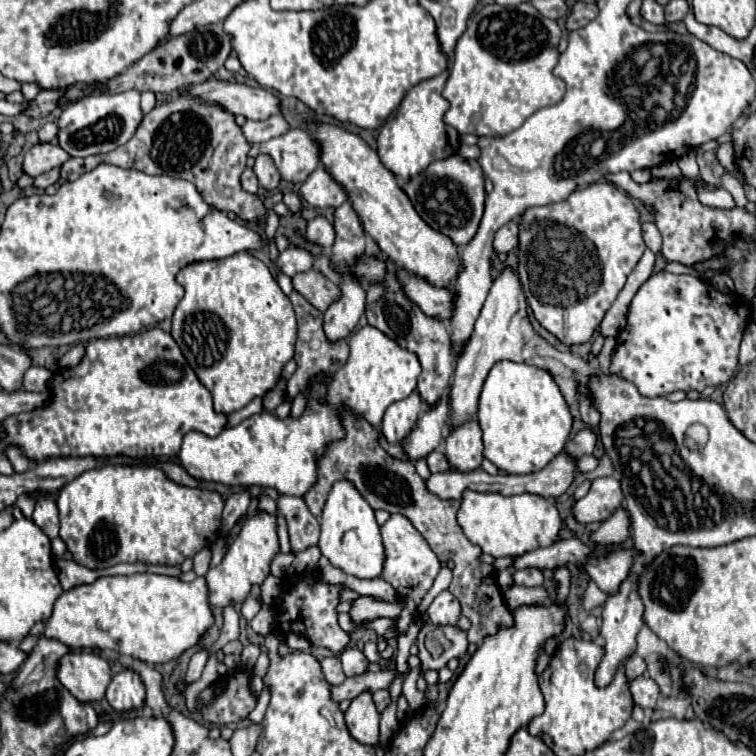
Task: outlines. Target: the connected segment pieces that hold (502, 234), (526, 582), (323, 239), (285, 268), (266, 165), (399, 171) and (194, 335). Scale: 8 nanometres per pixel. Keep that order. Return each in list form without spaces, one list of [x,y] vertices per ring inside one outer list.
[[[517,222],[505,224],[505,228],[499,228],[493,240],[493,250],[495,254],[509,254],[511,250],[517,248]]]
[[[529,568],[529,570],[521,570],[521,572],[513,572],[513,580],[519,586],[541,586],[543,574],[537,568]]]
[[[317,216],[315,220],[311,220],[307,224],[307,240],[321,246],[323,250],[329,250],[335,242],[335,228],[331,222],[327,222],[327,218]]]
[[[289,246],[285,252],[279,254],[277,258],[277,268],[287,274],[287,276],[295,276],[299,272],[307,272],[311,266],[313,266],[315,258],[303,250],[303,248],[297,248],[297,246]]]
[[[257,156],[255,158],[255,166],[253,166],[253,172],[257,174],[257,180],[259,180],[259,186],[267,192],[273,192],[279,188],[279,182],[281,182],[281,174],[277,172],[273,160],[269,160],[269,156]]]
[[[445,70],[443,74],[423,80],[417,86],[413,86],[405,94],[395,118],[387,120],[379,132],[377,152],[379,152],[381,162],[385,164],[385,168],[389,168],[395,176],[403,178],[405,182],[419,176],[421,172],[425,172],[425,168],[429,168],[429,164],[449,158],[447,150],[445,150],[447,148],[447,130],[445,130],[445,122],[443,122],[443,116],[449,110],[449,102],[441,96],[447,76],[449,76],[449,72]]]
[[[239,252],[221,260],[189,264],[177,274],[177,282],[185,288],[185,296],[175,308],[171,336],[179,344],[199,382],[211,392],[215,412],[231,414],[247,406],[253,398],[265,396],[277,384],[285,362],[293,358],[293,346],[297,338],[293,306],[281,292],[269,268],[253,254]]]

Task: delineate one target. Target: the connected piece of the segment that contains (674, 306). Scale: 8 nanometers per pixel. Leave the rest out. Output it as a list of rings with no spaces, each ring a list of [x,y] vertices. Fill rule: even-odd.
[[[667,270],[663,272],[655,272],[649,276],[649,280],[643,282],[643,286],[637,290],[637,294],[633,296],[631,304],[629,304],[629,312],[627,312],[627,326],[619,332],[617,336],[617,348],[615,348],[615,354],[611,358],[611,366],[609,366],[609,372],[613,374],[619,374],[621,378],[633,382],[639,390],[641,396],[667,396],[675,390],[683,390],[683,392],[689,392],[689,390],[697,390],[701,392],[703,388],[707,386],[719,386],[719,384],[725,384],[737,370],[737,356],[739,356],[739,344],[741,344],[741,336],[743,336],[743,330],[747,326],[751,318],[751,304],[747,300],[743,300],[739,294],[721,294],[717,292],[709,282],[703,282],[699,280],[697,276],[691,276],[691,274],[671,274]]]

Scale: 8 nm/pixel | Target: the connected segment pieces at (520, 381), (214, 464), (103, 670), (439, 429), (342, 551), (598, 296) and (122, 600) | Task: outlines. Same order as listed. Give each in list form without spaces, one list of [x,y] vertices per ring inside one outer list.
[[[497,362],[479,396],[477,420],[483,430],[485,458],[507,474],[531,474],[545,468],[557,454],[563,452],[571,432],[569,406],[547,370]]]
[[[369,324],[351,334],[349,348],[349,360],[327,382],[325,398],[309,400],[301,418],[287,416],[281,420],[271,412],[259,412],[215,438],[189,432],[179,450],[183,468],[197,480],[227,486],[269,486],[279,494],[303,498],[317,480],[317,460],[331,442],[345,438],[341,410],[347,408],[379,428],[387,406],[405,400],[415,390],[421,374],[417,356],[405,352]]]
[[[69,650],[57,662],[59,682],[81,702],[101,700],[111,680],[109,664],[87,650]]]
[[[443,396],[435,408],[429,408],[423,414],[423,418],[417,422],[413,432],[407,436],[407,446],[403,446],[407,456],[411,460],[417,460],[427,456],[431,450],[435,450],[443,434],[447,434],[449,428],[447,424],[449,424],[449,404],[447,398]]]
[[[345,480],[335,482],[329,492],[329,498],[321,516],[319,548],[321,548],[321,554],[327,556],[335,568],[355,578],[373,580],[373,578],[379,578],[383,572],[385,546],[381,540],[379,524],[375,522],[371,506],[355,490],[351,482],[345,482]]]
[[[597,182],[571,192],[565,200],[547,206],[529,208],[523,212],[519,222],[519,248],[517,248],[517,274],[523,286],[527,304],[543,328],[555,334],[563,344],[589,342],[593,332],[599,328],[605,312],[623,290],[627,276],[633,272],[637,262],[647,248],[641,238],[641,212],[633,204],[625,190],[613,184]]]
[[[161,574],[105,576],[93,584],[77,586],[57,598],[53,614],[47,622],[45,636],[57,636],[69,648],[109,648],[121,656],[133,656],[147,664],[163,664],[177,660],[185,650],[197,646],[201,636],[215,624],[209,606],[209,588],[203,576],[193,582]]]

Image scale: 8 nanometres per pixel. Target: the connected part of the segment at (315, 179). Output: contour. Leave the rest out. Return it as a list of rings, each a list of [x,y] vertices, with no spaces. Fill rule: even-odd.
[[[317,166],[299,188],[301,198],[313,208],[337,208],[347,202],[345,190],[327,174],[323,166]]]

